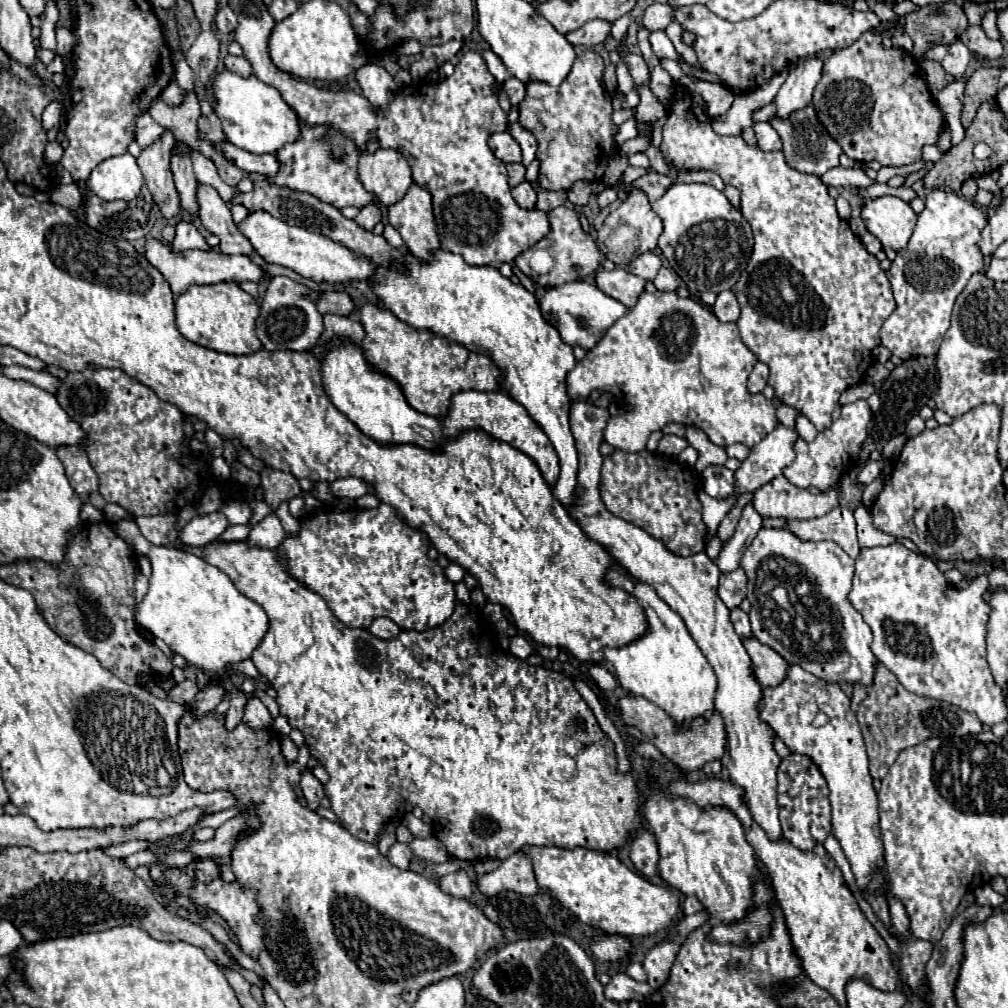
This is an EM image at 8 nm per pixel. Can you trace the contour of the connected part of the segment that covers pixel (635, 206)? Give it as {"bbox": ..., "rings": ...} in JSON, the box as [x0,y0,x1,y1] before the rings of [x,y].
{"bbox":[606,190,662,252],"rings":[[[632,190],[626,194],[618,210],[606,218],[606,230],[616,228],[616,224],[628,224],[638,230],[640,252],[654,250],[662,232],[662,220],[652,210],[646,194],[642,190]]]}

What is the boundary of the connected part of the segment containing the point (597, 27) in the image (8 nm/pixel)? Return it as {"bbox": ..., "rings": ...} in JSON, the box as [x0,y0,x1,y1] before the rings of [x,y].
{"bbox":[568,20,612,48],"rings":[[[590,20],[588,24],[584,24],[580,30],[574,30],[568,34],[568,42],[578,46],[586,46],[586,48],[594,48],[602,42],[606,42],[606,38],[610,38],[612,32],[612,24],[606,20]]]}

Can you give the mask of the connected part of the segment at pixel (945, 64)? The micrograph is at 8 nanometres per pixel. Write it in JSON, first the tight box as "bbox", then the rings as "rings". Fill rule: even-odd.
{"bbox":[940,40,972,78],"rings":[[[956,40],[956,42],[950,46],[950,50],[948,50],[948,56],[946,56],[940,64],[942,64],[942,68],[944,68],[948,74],[952,74],[954,78],[958,78],[958,76],[964,74],[964,70],[966,70],[966,66],[968,66],[970,58],[972,58],[970,50],[968,50],[960,40]]]}

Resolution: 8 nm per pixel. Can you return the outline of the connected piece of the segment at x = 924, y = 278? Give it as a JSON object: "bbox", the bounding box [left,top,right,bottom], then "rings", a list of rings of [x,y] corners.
{"bbox":[880,190,986,360],"rings":[[[932,190],[926,196],[926,208],[918,216],[916,230],[908,248],[898,252],[892,268],[886,272],[896,310],[880,328],[882,346],[894,356],[908,360],[916,356],[934,356],[950,328],[950,314],[958,294],[974,272],[984,270],[980,254],[980,234],[986,224],[986,212],[974,202],[946,190]]]}

